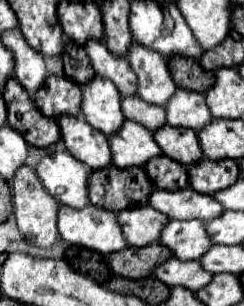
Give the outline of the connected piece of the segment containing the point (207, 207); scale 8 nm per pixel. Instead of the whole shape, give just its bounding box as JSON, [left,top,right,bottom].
[150,187,224,221]

